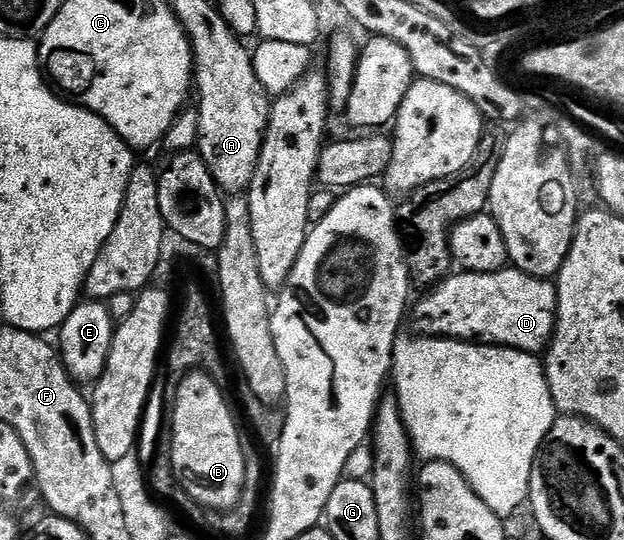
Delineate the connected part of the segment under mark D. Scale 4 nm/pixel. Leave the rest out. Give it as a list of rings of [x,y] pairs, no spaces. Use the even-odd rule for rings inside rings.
[[[507,268],[487,274],[454,272],[423,294],[426,295],[419,300],[418,307],[417,302],[413,307],[412,318],[414,314],[413,329],[427,338],[456,338],[460,342],[476,342],[484,346],[511,346],[513,350],[538,356],[549,347],[554,336],[554,319],[558,312],[555,283],[545,278],[534,278],[523,270]]]

